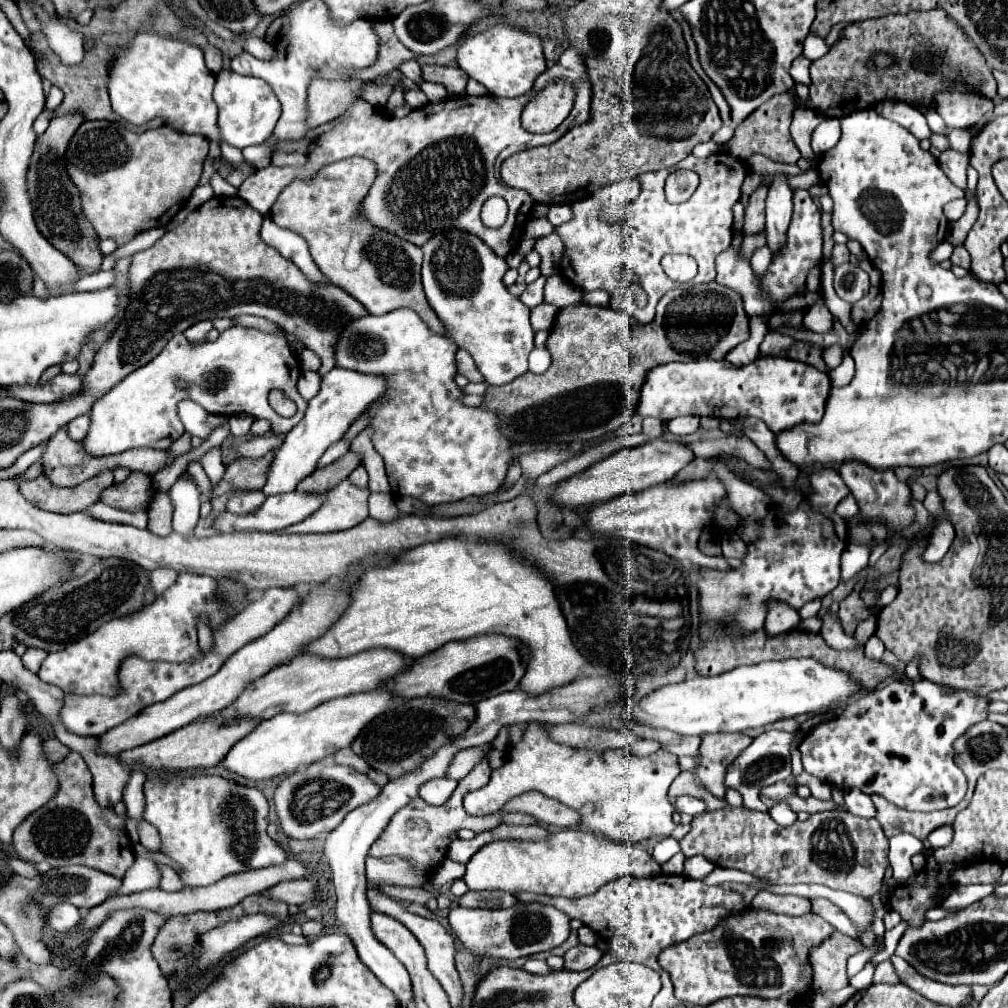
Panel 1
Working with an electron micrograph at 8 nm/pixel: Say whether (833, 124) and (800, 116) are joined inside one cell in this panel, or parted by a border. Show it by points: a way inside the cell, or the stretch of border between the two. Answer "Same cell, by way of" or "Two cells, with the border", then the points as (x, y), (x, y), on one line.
Two cells, with the border (819, 156), (812, 149), (811, 136), (814, 129), (827, 118)

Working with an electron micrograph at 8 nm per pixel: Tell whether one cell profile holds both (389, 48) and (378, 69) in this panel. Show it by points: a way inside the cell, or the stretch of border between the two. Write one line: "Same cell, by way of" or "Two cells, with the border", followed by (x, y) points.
Same cell, by way of (385, 60)

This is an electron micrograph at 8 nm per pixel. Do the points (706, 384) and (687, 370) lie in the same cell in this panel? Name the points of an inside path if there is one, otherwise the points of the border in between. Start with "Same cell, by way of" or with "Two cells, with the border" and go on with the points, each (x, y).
Same cell, by way of (702, 379)

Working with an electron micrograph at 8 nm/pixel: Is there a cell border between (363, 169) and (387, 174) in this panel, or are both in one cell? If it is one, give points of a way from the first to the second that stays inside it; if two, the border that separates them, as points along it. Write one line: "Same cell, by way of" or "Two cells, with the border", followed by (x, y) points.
Two cells, with the border (337, 161), (349, 158), (349, 156), (360, 156), (371, 159), (376, 164), (378, 176), (366, 198)

